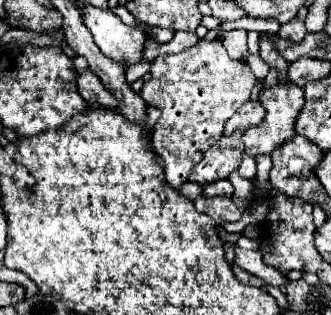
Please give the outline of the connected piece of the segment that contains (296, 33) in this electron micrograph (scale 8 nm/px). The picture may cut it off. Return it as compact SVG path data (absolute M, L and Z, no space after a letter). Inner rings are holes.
M292 19L290 23L280 25L278 35L284 37L284 39L290 39L294 43L300 43L304 39L304 35L306 35L306 29L304 29L304 23L300 19Z

